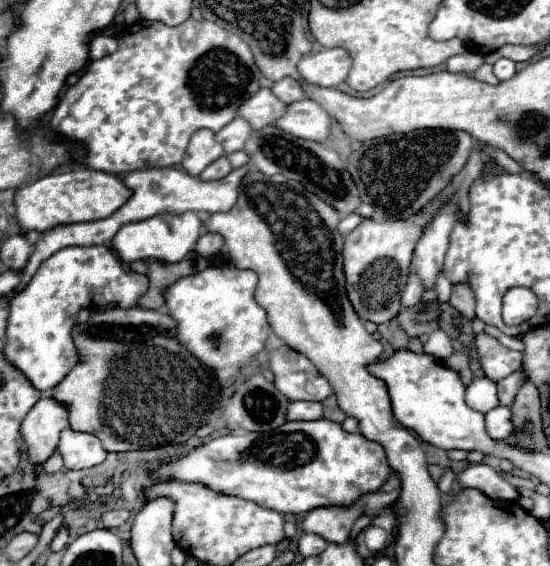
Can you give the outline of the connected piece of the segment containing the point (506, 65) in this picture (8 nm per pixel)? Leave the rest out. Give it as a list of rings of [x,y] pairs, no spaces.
[[[498,58],[494,62],[494,74],[496,76],[514,76],[516,74],[516,64],[508,58]]]

